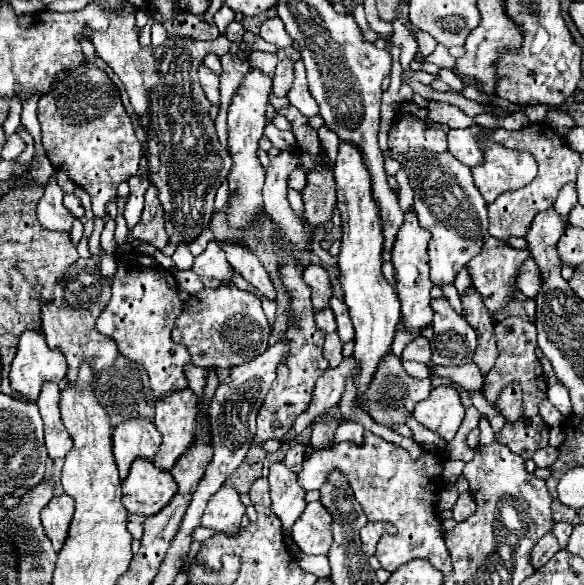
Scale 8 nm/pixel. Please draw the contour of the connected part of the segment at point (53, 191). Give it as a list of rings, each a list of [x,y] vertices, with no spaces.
[[[52,177],[48,181],[44,197],[40,199],[40,203],[36,207],[36,213],[38,213],[42,227],[46,227],[46,229],[58,229],[58,231],[72,229],[72,213],[62,205],[62,189],[60,189],[56,177]]]

